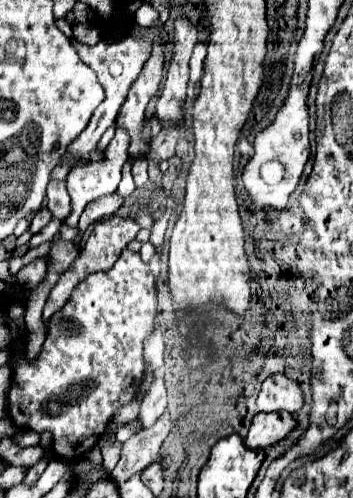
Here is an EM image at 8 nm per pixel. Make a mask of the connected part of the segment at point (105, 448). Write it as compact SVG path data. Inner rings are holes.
M101 436L100 442L98 442L98 448L102 450L104 470L106 470L106 472L112 472L114 466L116 466L120 460L122 444L117 441L112 442L106 436Z

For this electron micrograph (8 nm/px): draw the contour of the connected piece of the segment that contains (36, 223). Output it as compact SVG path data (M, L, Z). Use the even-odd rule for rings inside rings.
M40 208L40 210L36 212L36 216L32 218L32 222L30 222L30 232L32 232L32 234L38 234L50 220L52 220L52 216L48 214L48 208Z

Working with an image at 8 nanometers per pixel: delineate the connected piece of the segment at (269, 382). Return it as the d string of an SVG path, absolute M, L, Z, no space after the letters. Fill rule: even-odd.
M272 374L262 382L260 394L258 394L258 410L260 412L276 412L286 410L290 414L296 414L302 408L302 390L298 382L286 378L284 374Z

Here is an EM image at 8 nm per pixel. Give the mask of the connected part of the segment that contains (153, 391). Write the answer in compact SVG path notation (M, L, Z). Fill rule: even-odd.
M158 376L154 380L154 384L150 386L148 394L144 396L142 404L140 404L140 420L144 426L152 426L160 414L166 410L166 386L164 380Z

